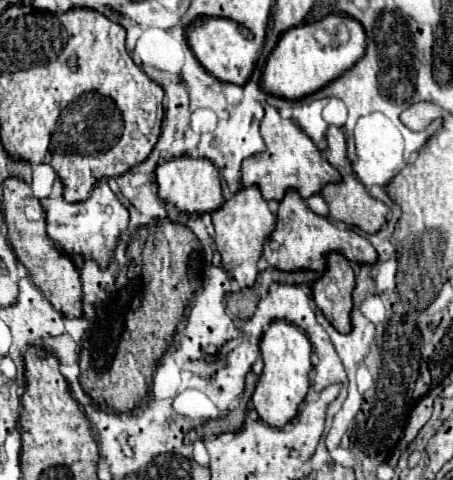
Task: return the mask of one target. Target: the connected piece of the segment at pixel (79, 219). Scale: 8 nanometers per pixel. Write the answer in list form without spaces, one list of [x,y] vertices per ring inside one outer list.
[[[56,177],[52,187],[52,193],[44,199],[40,199],[42,209],[46,213],[48,223],[48,237],[64,251],[64,253],[80,253],[84,257],[92,257],[100,267],[106,267],[112,251],[116,247],[116,241],[120,237],[120,231],[128,227],[128,209],[120,203],[118,195],[112,193],[106,181],[98,181],[90,197],[80,203],[68,203],[62,197],[62,181]]]

